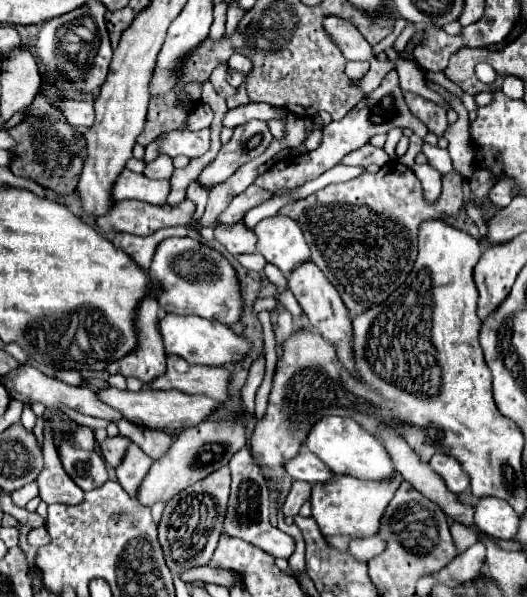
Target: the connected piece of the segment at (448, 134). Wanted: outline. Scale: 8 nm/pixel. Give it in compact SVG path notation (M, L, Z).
M427 84L427 88L435 90L437 94L441 94L445 98L445 102L449 104L449 108L453 108L458 114L458 119L454 124L449 126L449 130L446 130L443 137L449 140L449 154L451 154L451 160L453 160L453 166L455 170L465 178L469 180L475 172L475 166L473 166L473 142L469 138L469 112L463 108L461 100L451 96L445 88L437 86L437 84Z

